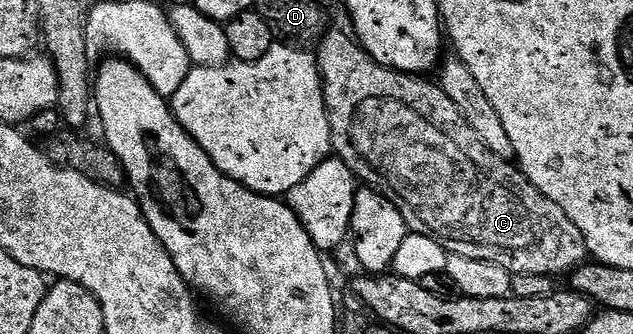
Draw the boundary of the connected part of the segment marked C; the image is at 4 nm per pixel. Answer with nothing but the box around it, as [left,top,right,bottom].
[317,29,588,276]

